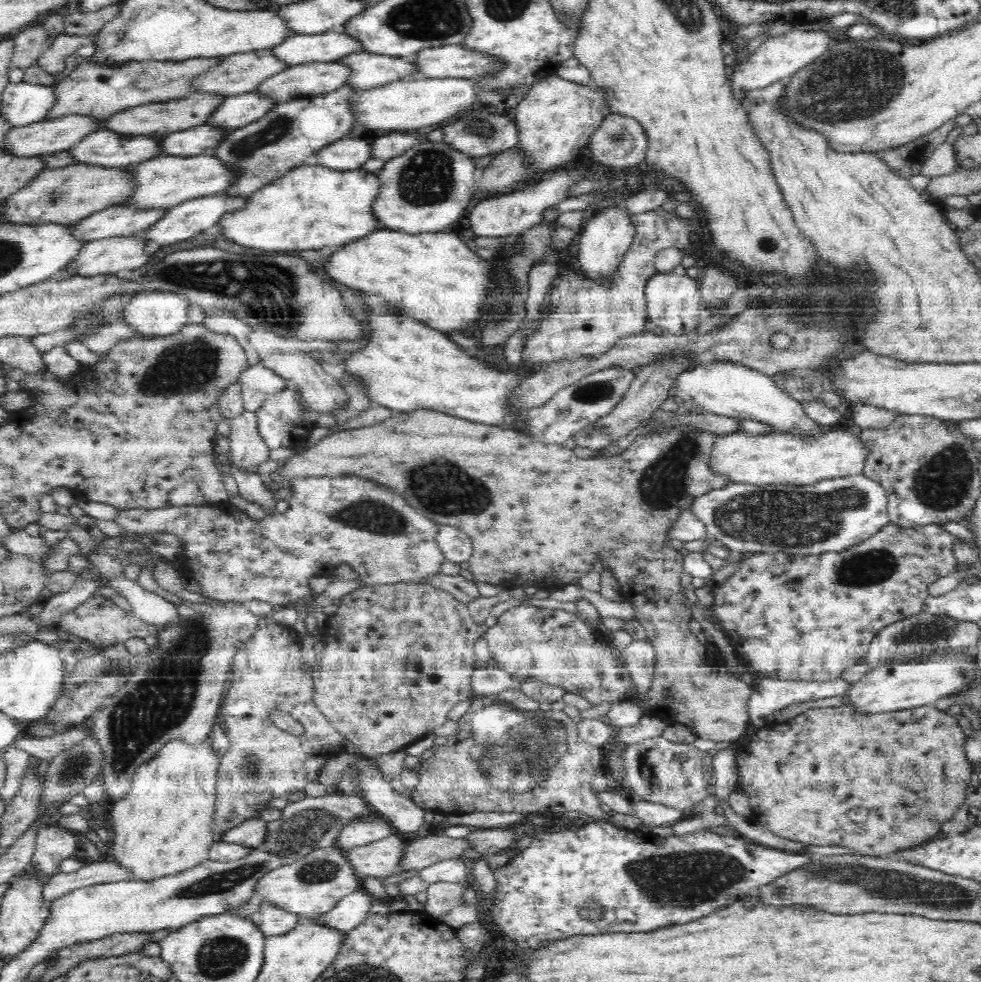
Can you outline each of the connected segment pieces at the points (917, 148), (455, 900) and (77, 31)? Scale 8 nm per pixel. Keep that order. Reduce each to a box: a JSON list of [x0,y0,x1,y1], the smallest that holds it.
[[877,120,953,179],[426,882,464,918],[64,5,120,38]]

